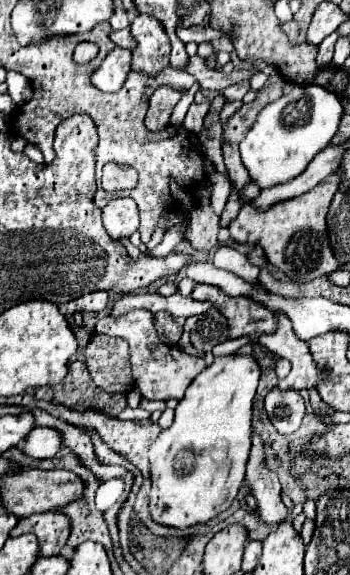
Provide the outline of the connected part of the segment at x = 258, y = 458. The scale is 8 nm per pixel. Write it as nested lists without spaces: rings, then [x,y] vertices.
[[[253,431],[253,447],[251,447],[251,455],[247,461],[245,481],[251,489],[251,495],[257,501],[259,515],[265,519],[267,525],[275,527],[281,519],[287,519],[291,515],[281,501],[281,485],[279,485],[277,473],[267,469],[263,459],[265,459],[263,439],[257,431]]]

